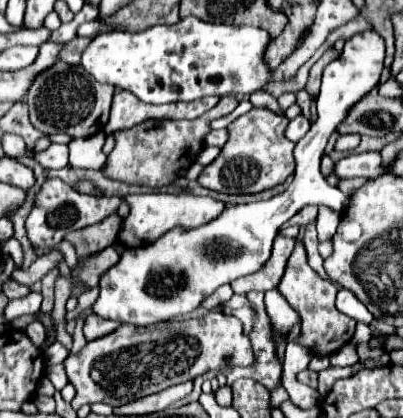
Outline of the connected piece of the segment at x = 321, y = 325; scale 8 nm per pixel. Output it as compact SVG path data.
M301 243L295 245L295 249L287 261L287 267L285 267L285 275L277 289L289 301L290 306L301 313L301 335L297 337L295 343L309 347L309 351L313 351L313 355L333 355L333 351L339 351L343 345L347 345L351 341L351 337L355 333L355 319L351 319L335 309L337 287L333 283L321 279L309 267L307 253Z

